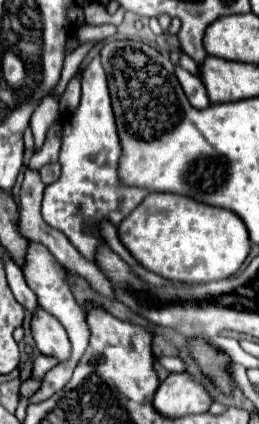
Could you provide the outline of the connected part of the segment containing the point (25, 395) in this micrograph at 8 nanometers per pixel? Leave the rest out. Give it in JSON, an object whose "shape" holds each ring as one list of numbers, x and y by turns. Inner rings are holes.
{"shape":[[29,378,27,382,23,382,21,388,19,388,19,406,21,406,21,408,27,408,29,400,33,398,33,394,35,394,39,388,41,388,41,380]]}

